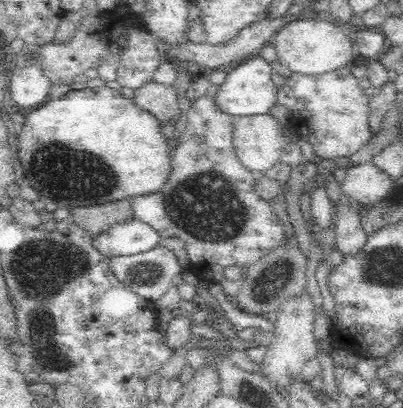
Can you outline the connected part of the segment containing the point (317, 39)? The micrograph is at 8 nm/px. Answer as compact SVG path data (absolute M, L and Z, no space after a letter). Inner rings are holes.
M322 16L302 17L288 21L272 37L277 49L277 61L294 73L318 75L347 68L357 56L356 45L351 32L334 25L329 18Z

